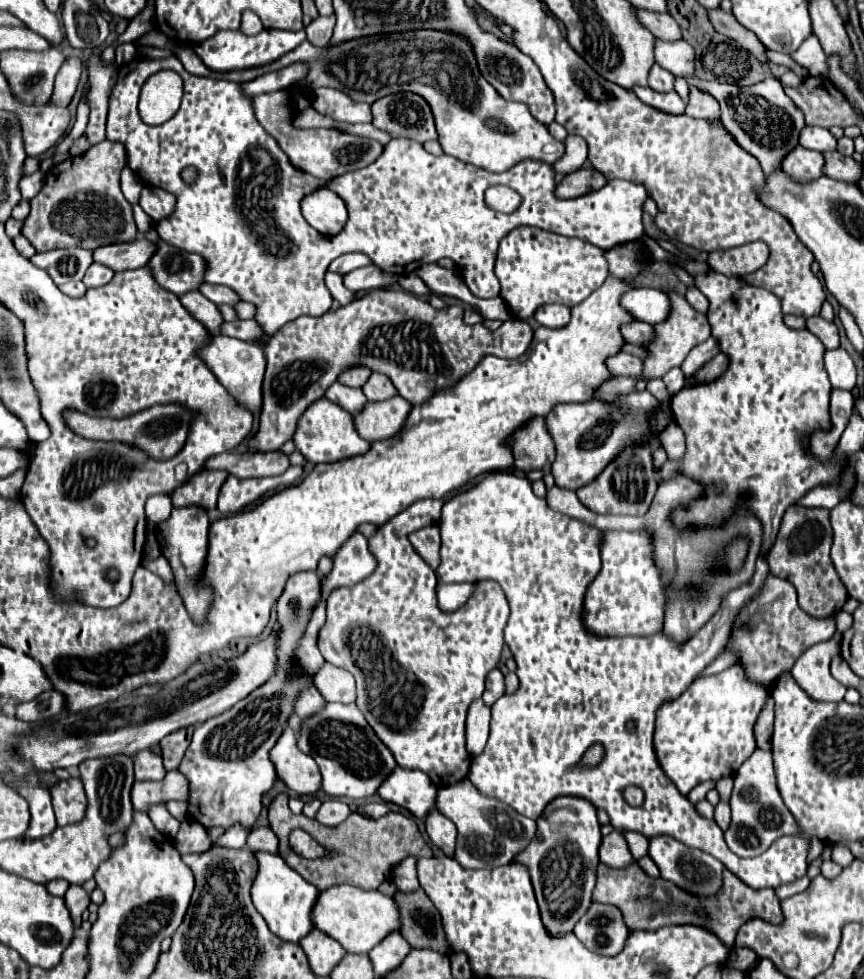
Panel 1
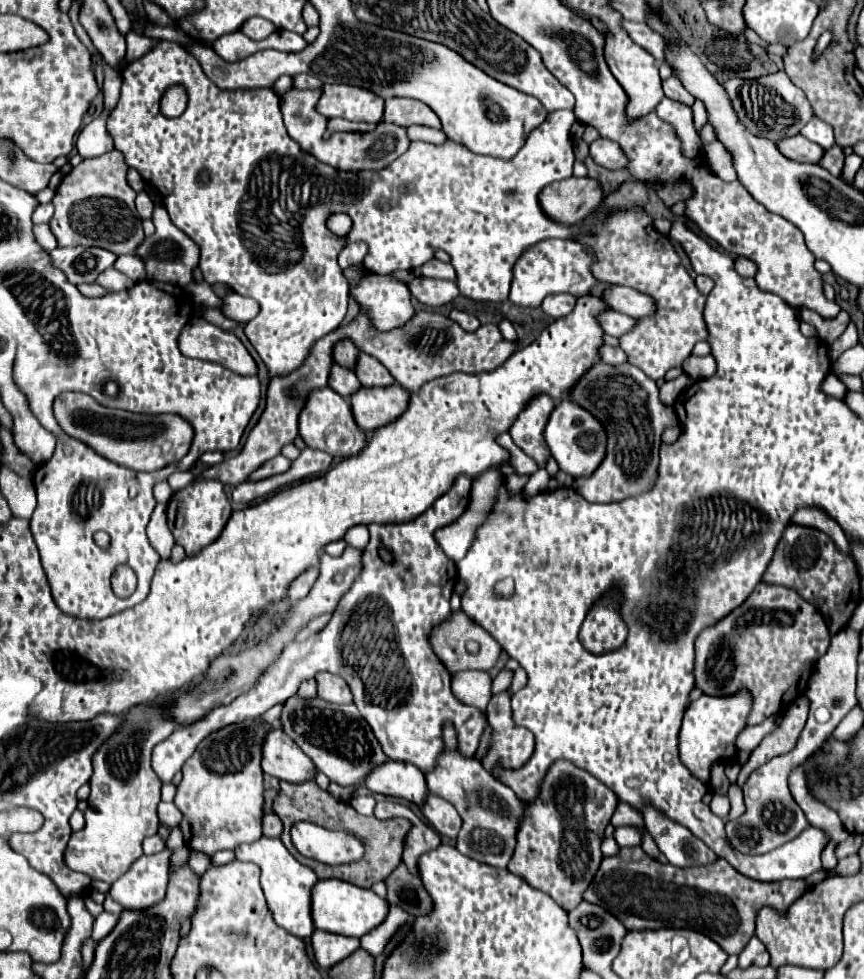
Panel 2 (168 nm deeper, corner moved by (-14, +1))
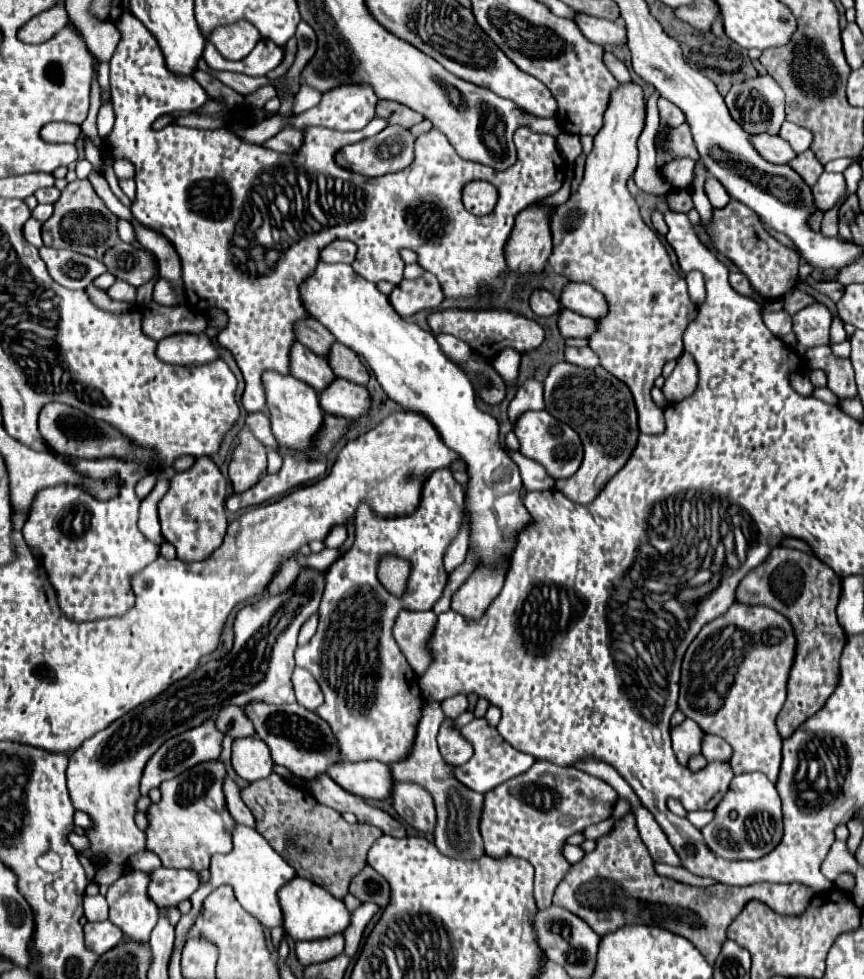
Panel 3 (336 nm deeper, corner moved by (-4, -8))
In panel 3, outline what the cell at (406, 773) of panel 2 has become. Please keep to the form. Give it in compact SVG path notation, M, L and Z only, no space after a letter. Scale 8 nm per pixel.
M367 760L361 764L335 764L327 774L341 788L363 800L389 800L395 782L389 766L375 760Z

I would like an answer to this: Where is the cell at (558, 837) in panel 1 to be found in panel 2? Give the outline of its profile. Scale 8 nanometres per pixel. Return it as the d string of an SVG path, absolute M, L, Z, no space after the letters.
M559 761L547 769L547 775L541 783L541 795L537 795L531 803L523 801L523 819L519 821L517 845L507 869L519 877L523 877L529 885L549 893L565 911L571 911L583 901L583 891L591 885L591 879L603 859L599 843L603 839L603 831L609 825L609 819L617 807L617 795L591 773L575 767L573 763Z

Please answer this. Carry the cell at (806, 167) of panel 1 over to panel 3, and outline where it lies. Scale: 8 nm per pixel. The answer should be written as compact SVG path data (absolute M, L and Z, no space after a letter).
M769 134L753 136L751 144L767 162L773 164L789 164L797 156L789 146L789 142L785 142L781 136L769 136Z

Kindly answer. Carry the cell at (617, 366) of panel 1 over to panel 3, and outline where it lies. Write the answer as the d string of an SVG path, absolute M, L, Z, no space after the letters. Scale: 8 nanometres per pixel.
M565 348L565 360L581 368L599 366L599 356L591 348Z

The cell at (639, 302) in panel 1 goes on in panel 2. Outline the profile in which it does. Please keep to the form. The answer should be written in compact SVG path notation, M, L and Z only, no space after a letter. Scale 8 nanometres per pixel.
M611 285L603 291L603 301L607 307L631 315L631 317L645 317L655 311L655 303L651 297L631 289L631 287L621 287L621 285Z

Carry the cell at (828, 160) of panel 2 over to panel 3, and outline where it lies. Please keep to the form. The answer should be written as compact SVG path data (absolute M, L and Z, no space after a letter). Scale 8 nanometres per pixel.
M811 150L799 154L797 160L793 160L791 168L793 168L797 174L801 174L801 178L803 178L809 186L815 186L817 180L819 180L819 176L821 176L823 170L825 170L823 164L817 160L817 156L815 156Z

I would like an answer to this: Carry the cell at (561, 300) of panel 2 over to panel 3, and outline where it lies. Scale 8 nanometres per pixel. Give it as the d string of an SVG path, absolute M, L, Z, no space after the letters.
M535 290L533 296L531 296L531 310L537 314L537 316L553 316L559 312L559 302L545 290Z

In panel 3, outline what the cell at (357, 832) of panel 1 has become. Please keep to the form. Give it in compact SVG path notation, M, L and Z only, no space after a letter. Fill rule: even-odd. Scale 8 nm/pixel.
M273 774L265 780L251 782L247 788L241 790L241 796L243 796L245 804L251 808L251 812L255 814L257 832L261 832L261 836L265 836L265 840L269 840L271 848L275 848L279 856L285 856L285 860L289 860L289 864L293 864L293 868L297 868L299 876L321 884L323 888L327 888L327 892L331 892L337 898L345 898L349 894L351 880L367 866L369 848L373 846L377 836L383 836L383 832L375 826L359 824L359 822L347 824L339 812L335 812L329 806L319 804L307 790L295 788L293 784L285 782L279 774ZM289 838L295 838L297 844L291 846Z

